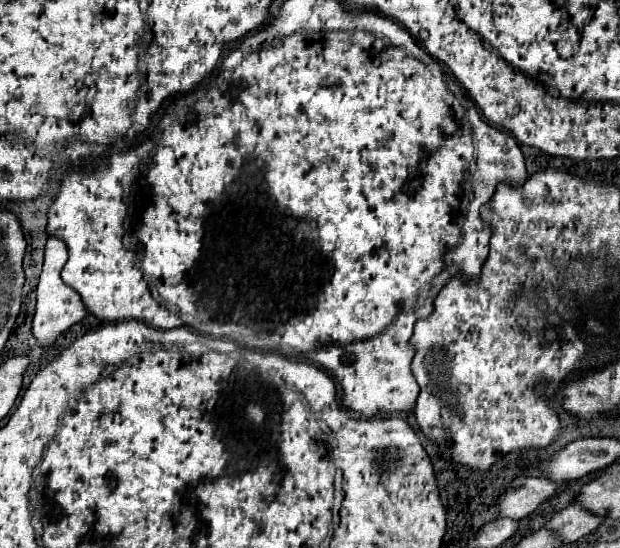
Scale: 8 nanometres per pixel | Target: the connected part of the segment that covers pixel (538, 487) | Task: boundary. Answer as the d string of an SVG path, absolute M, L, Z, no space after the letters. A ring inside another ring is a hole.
M518 477L512 483L512 489L508 489L502 497L500 497L500 515L502 517L512 517L512 519L524 519L530 513L534 513L542 503L546 503L550 497L554 497L558 493L558 483L550 481L550 479L536 479L536 477Z

